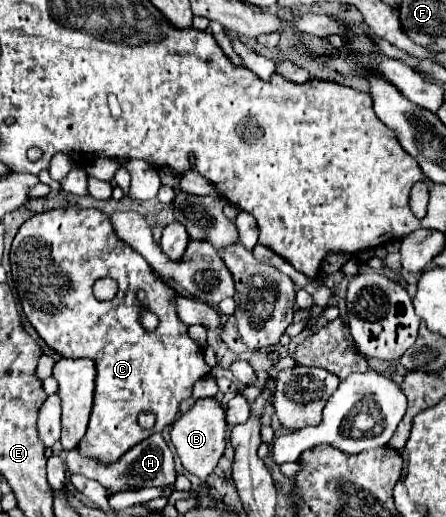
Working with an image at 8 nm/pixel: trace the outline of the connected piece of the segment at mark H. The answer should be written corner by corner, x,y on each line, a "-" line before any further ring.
159,432
151,434
149,438
145,438
143,442
135,444
127,454
123,454
115,464
109,466
101,466
99,462
93,462
91,458
85,458
81,454
77,454
77,450
71,450
65,458
65,466
69,472
73,474
83,474
91,480
97,480
99,484
103,484
107,490
125,490
125,488
141,488
141,486
165,486
165,484
173,484
175,482
175,468
173,468
173,452
167,446
167,442
163,440
163,436

